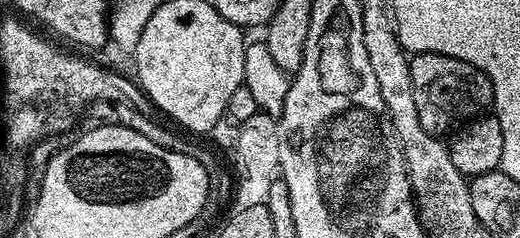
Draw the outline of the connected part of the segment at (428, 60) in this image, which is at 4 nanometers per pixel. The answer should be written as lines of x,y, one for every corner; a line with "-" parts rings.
417,53
408,62
414,86
414,104
422,127
433,135
451,134
457,127
487,114
493,108
492,84
476,65
450,55

